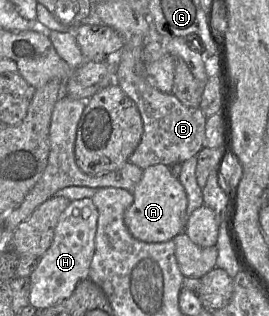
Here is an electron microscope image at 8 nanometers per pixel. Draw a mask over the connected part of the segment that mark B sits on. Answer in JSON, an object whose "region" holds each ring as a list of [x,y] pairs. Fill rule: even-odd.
{"region":[[[132,36],[115,57],[115,83],[136,104],[143,122],[141,141],[129,161],[144,170],[150,166],[183,163],[203,148],[207,118],[200,108],[183,105],[172,93],[163,93],[149,85],[145,78],[143,46],[145,38]]]}

